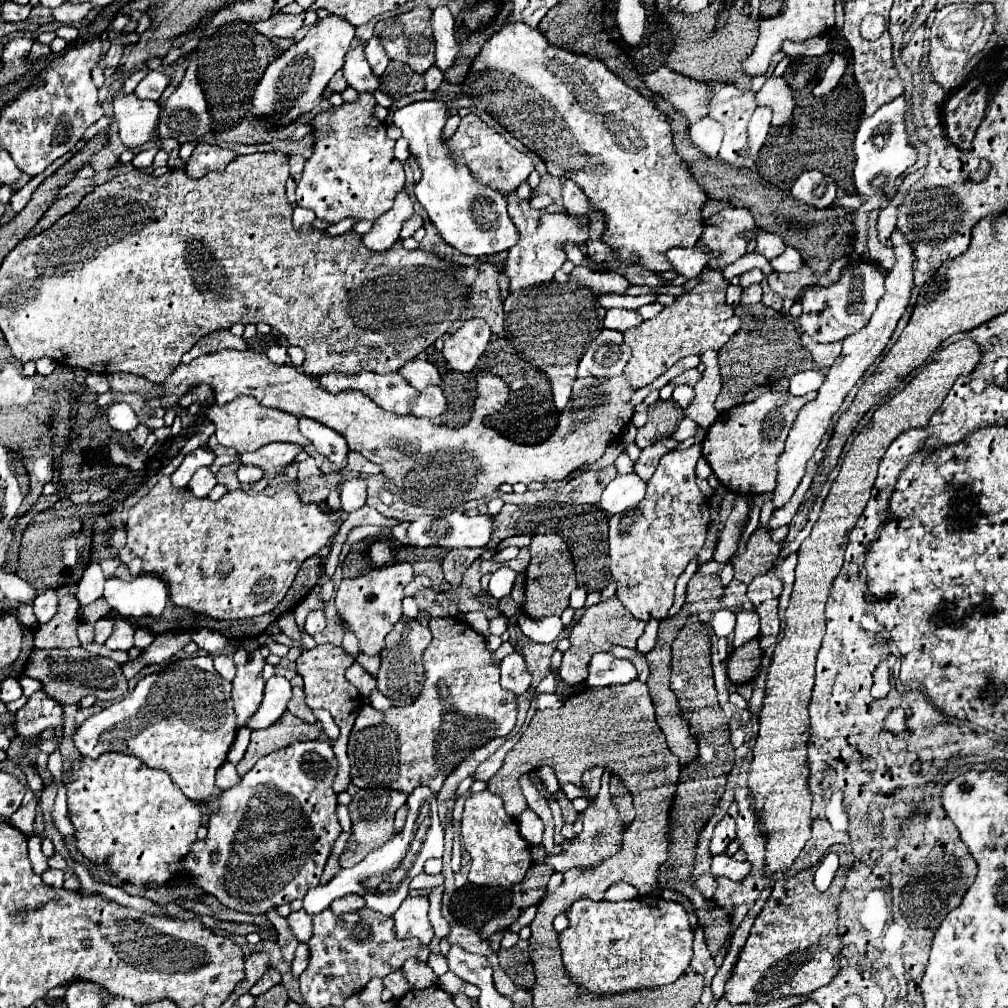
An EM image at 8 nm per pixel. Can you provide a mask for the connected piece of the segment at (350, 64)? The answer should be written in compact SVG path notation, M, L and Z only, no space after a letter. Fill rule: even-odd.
M358 45L346 53L342 73L344 73L344 79L348 81L348 85L360 93L364 93L364 91L372 93L378 89L380 81L370 71L370 65L364 55L364 45Z

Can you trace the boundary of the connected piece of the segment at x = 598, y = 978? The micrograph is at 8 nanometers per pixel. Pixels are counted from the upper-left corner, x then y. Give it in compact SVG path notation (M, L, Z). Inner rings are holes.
M646 895L618 903L580 899L572 903L572 907L566 911L566 917L570 921L570 927L558 935L558 941L566 973L578 985L580 991L606 997L640 989L656 989L676 981L690 969L694 933L690 929L688 915L680 903L664 901L658 895Z

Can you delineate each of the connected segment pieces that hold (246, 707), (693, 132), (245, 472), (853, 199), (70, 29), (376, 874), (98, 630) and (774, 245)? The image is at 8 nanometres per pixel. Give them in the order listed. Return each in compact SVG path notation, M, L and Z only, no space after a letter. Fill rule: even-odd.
M242 647L234 653L236 677L232 681L232 701L238 727L244 727L246 721L256 713L264 695L262 667L266 665L260 651L246 653Z
M704 117L704 119L696 121L688 129L688 139L690 139L692 147L702 151L708 159L718 155L718 149L720 149L720 143L722 143L722 135L724 133L722 133L720 123L716 123L710 117Z
M240 465L236 475L238 475L240 483L256 483L256 481L262 479L260 467L252 467L252 465Z
M848 195L848 197L844 197L844 199L834 201L832 207L842 207L842 209L846 209L846 211L854 211L856 207L860 207L860 203L862 203L862 197L860 197L860 195Z
M62 25L56 30L56 35L66 40L68 44L78 41L79 31L73 26Z
M416 787L416 791L412 791L412 795L408 797L408 809L410 811L406 817L406 825L392 841L378 847L358 865L350 869L340 869L326 885L312 887L312 891L308 891L308 895L304 895L302 899L302 909L308 915L316 915L328 909L334 899L356 893L366 899L368 909L392 915L408 897L408 883L422 871L426 859L440 859L444 855L444 829L436 809L436 795L428 787Z
M108 617L98 619L94 623L94 643L96 645L104 645L104 641L110 637L110 633L112 633L112 621Z
M760 229L760 235L756 237L756 253L764 255L766 259L774 259L782 255L782 251L784 251L784 241L780 239L780 235Z

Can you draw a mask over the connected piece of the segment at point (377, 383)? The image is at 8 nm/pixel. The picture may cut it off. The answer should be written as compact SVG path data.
M330 371L318 377L320 387L328 393L340 393L340 391L362 391L366 397L370 397L376 405L380 405L386 411L408 415L410 407L408 401L416 397L416 389L400 377L400 373L388 373L378 375L372 371L360 371L356 375L344 375L338 371Z

